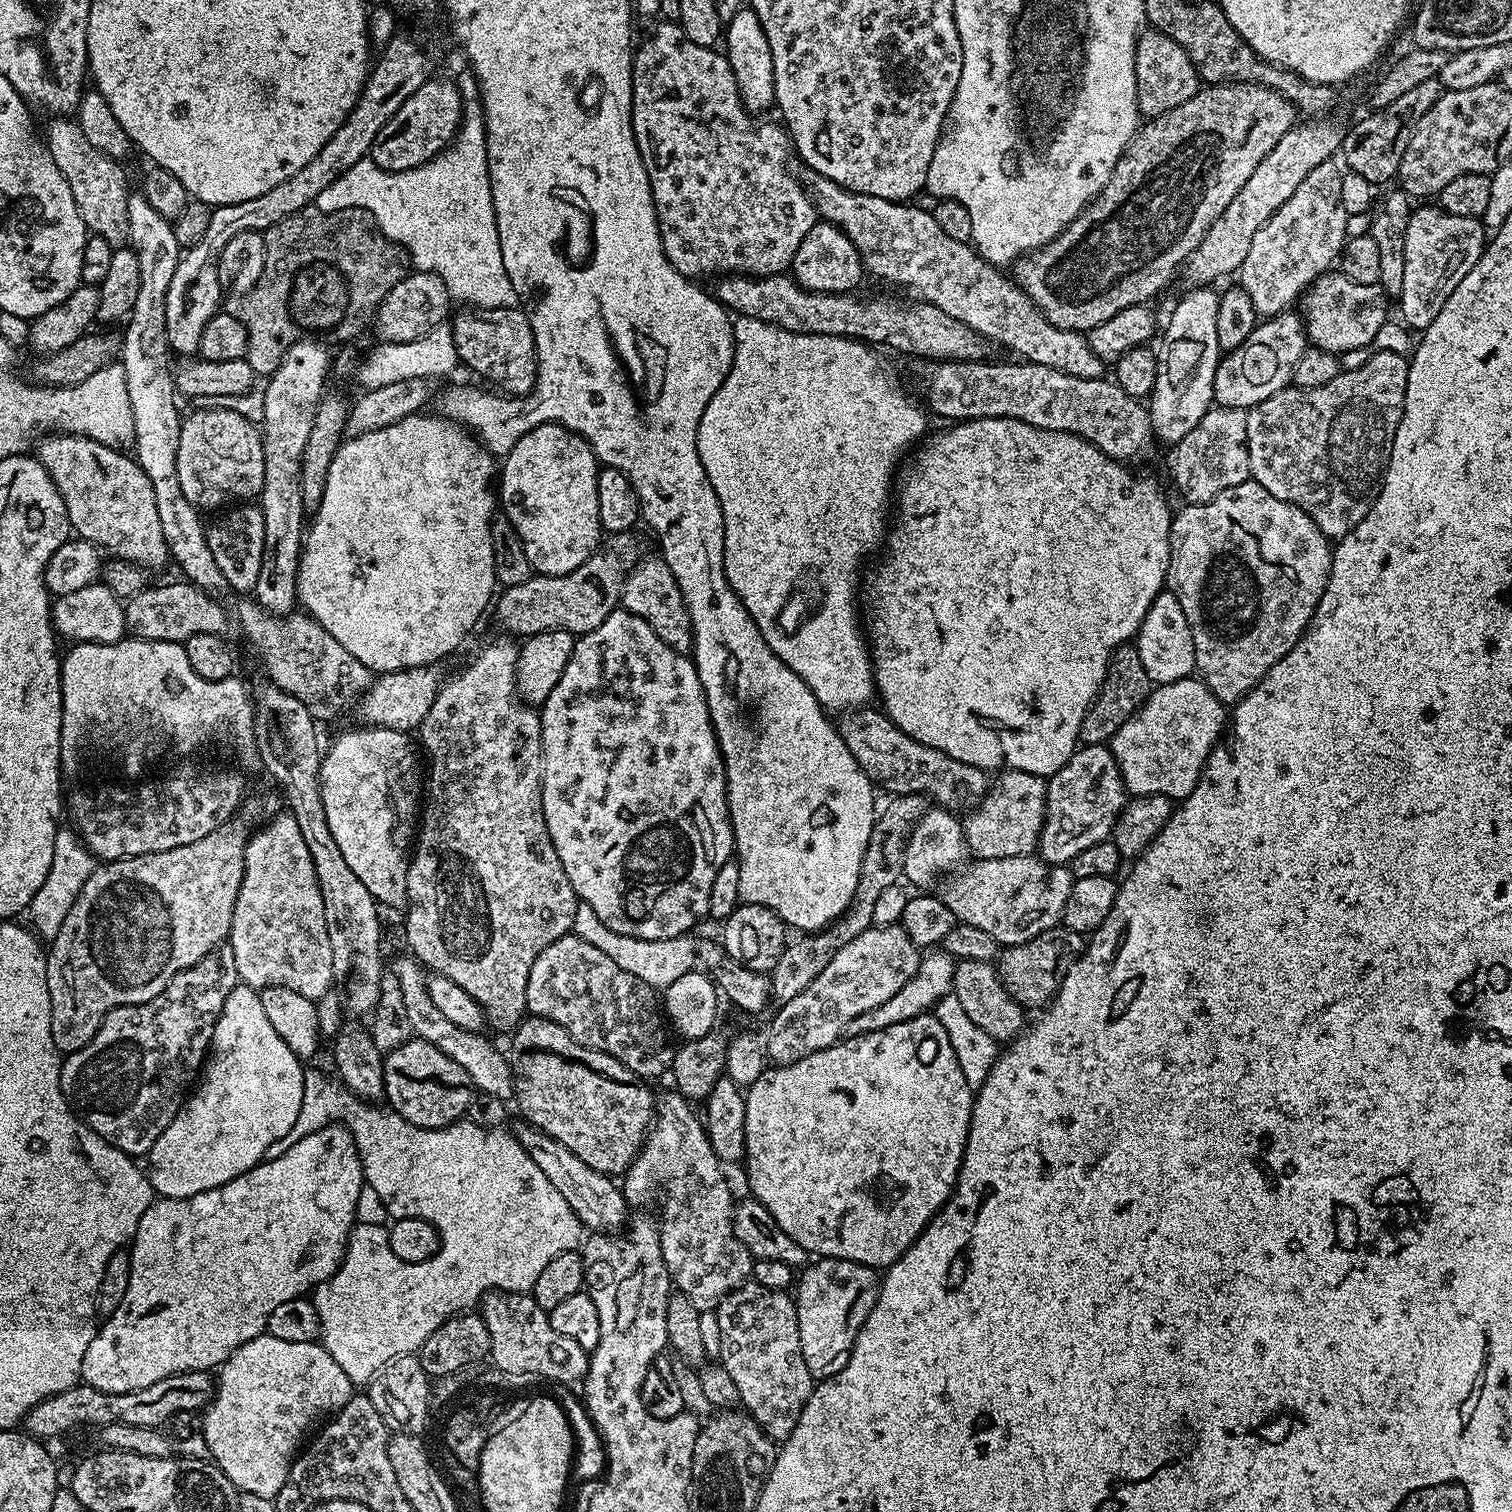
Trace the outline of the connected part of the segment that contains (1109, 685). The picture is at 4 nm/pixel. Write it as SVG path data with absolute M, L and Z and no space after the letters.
M1129 642L1116 648L1108 663L1106 678L1100 687L1100 693L1088 709L1086 718L1082 718L1080 727L1080 744L1107 745L1114 734L1127 720L1148 701L1148 695L1154 685L1152 679L1146 674L1146 666L1142 666L1142 658L1138 658L1138 650L1135 643Z

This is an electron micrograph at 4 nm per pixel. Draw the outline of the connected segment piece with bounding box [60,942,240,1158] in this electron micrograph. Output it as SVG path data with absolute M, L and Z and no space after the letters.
M225 942L194 966L182 970L166 990L158 994L158 998L150 998L150 1002L145 1004L127 1004L108 1011L94 1038L90 1038L90 1042L77 1052L67 1053L61 1063L62 1094L73 1112L107 1144L113 1144L133 1158L147 1157L154 1142L158 1142L158 1134L170 1126L185 1103L186 1093L193 1087L210 1051L214 1026L222 1014L222 1006L226 1006L226 998L230 998L230 990L236 988L239 979L238 966L234 966L234 950Z

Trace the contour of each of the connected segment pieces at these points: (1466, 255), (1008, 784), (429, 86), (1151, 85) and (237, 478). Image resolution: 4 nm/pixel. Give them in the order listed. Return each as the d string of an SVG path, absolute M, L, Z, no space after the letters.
M1439 206L1433 208L1417 207L1410 218L1410 226L1406 226L1406 270L1402 274L1402 294L1398 298L1400 304L1399 319L1409 329L1423 330L1438 318L1442 306L1446 306L1446 298L1454 294L1454 286L1474 270L1474 262L1483 254L1486 247L1486 228L1479 219L1474 217L1458 217L1448 213Z
M1011 770L1001 771L997 776L1000 777L994 780L979 806L963 817L964 837L969 853L976 860L1033 855L1040 843L1040 831L1044 829L1048 789L1045 777Z
M451 79L427 80L422 86L418 86L418 90L414 90L414 94L410 94L410 98L406 98L406 102L402 102L398 114L394 114L394 118L390 118L390 122L386 122L382 130L378 130L370 158L387 172L401 172L422 166L455 140L462 114L463 102Z
M1155 30L1141 31L1136 42L1136 93L1141 117L1161 116L1174 110L1174 106L1182 106L1182 102L1190 102L1201 87L1202 81L1194 62L1174 38Z
M220 408L198 410L181 421L177 469L182 494L198 510L206 511L210 508L218 510L229 504L255 499L259 497L261 488L265 484L263 435L257 425L255 427L244 415L234 410Z

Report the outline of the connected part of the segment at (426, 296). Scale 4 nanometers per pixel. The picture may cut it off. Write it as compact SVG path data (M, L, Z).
M412 270L384 295L383 302L376 307L374 328L376 324L379 339L389 344L414 342L422 338L422 334L430 334L434 326L449 319L448 304L450 305L450 297L446 290L446 282L442 282L438 274Z

